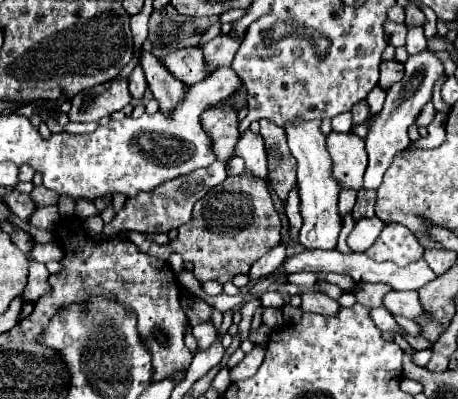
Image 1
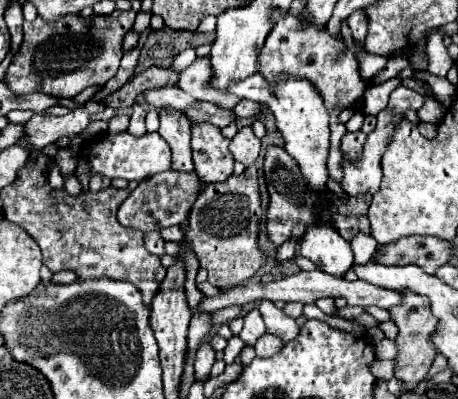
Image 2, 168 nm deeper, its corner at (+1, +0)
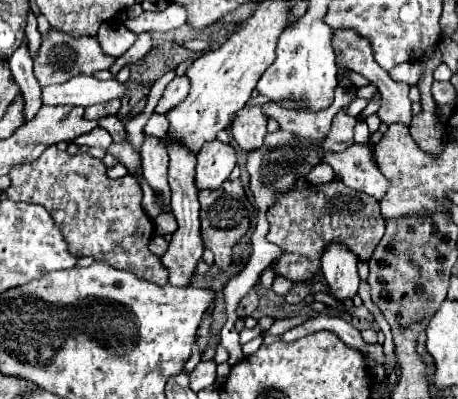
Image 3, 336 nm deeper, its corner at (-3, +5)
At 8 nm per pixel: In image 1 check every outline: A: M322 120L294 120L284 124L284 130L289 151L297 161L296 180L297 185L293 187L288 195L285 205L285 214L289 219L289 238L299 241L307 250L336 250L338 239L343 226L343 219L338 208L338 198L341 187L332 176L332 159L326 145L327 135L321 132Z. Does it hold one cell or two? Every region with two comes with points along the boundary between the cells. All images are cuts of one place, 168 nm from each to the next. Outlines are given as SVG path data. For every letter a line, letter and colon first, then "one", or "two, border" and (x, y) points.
A: two, border (297, 184), (298, 210), (301, 216), (298, 240)

